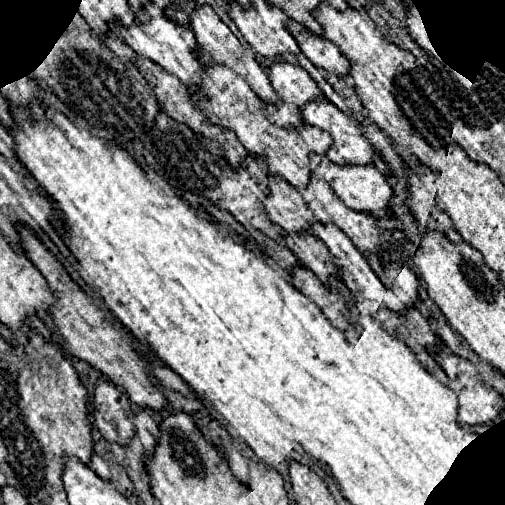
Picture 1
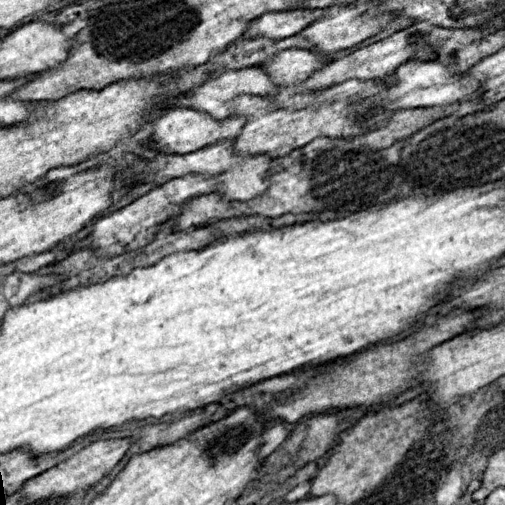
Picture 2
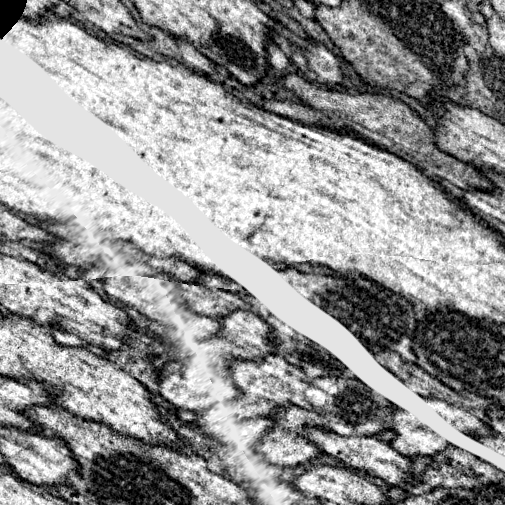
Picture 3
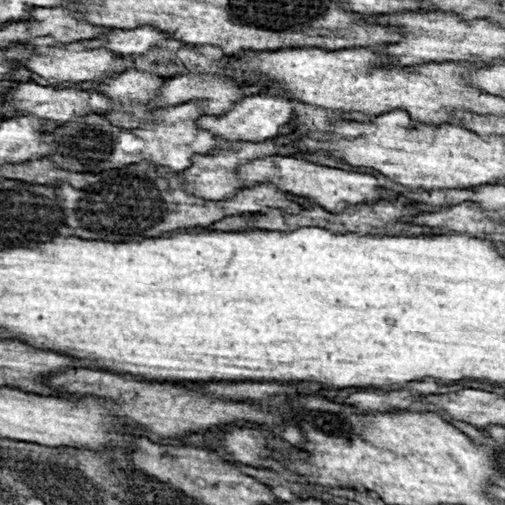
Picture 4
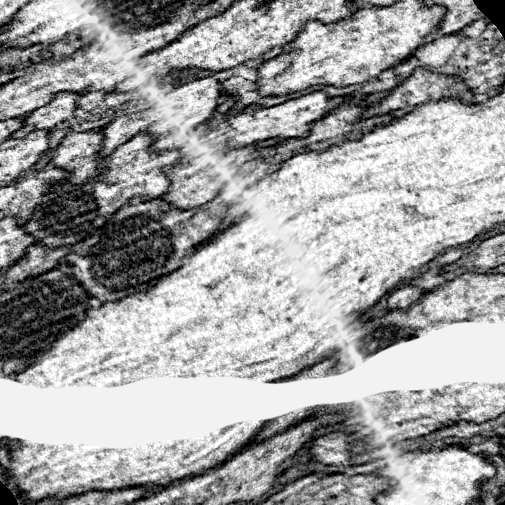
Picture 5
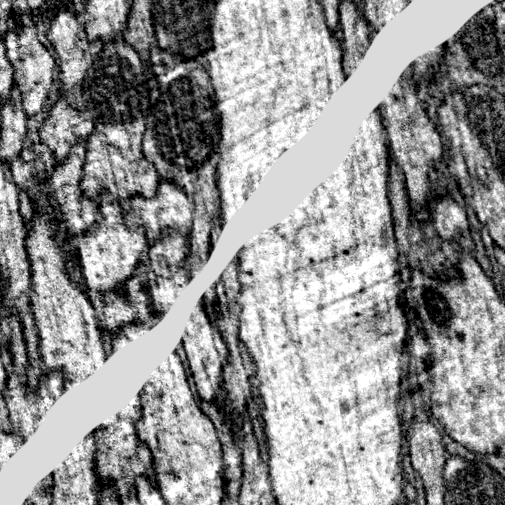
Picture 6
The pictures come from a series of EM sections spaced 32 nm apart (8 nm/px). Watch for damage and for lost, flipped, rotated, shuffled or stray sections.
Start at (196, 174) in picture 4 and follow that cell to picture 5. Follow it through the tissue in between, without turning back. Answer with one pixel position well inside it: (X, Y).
(194, 185)

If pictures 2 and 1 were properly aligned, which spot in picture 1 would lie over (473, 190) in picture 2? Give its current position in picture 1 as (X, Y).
(72, 115)

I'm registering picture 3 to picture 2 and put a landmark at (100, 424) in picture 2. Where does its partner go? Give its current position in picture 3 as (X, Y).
(108, 48)

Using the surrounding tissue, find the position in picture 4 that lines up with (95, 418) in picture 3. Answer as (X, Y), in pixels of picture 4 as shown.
(342, 51)

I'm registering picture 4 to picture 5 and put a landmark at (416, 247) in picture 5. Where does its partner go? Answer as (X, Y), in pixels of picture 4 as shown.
(402, 362)

